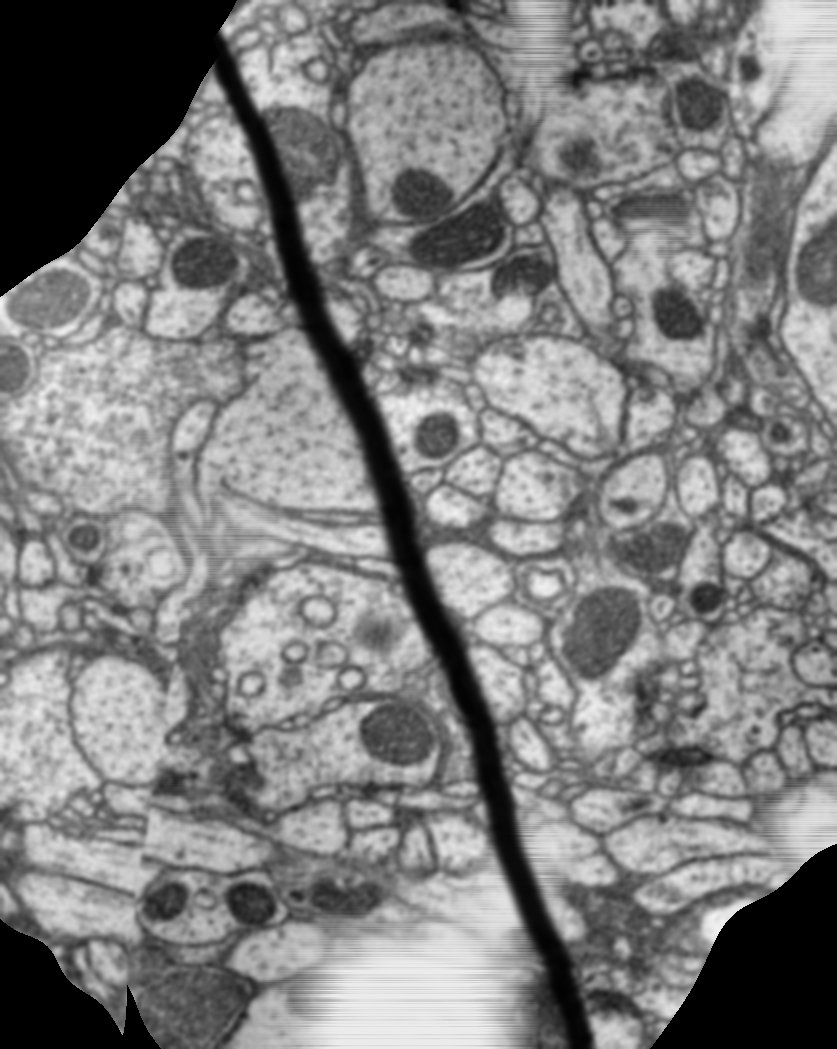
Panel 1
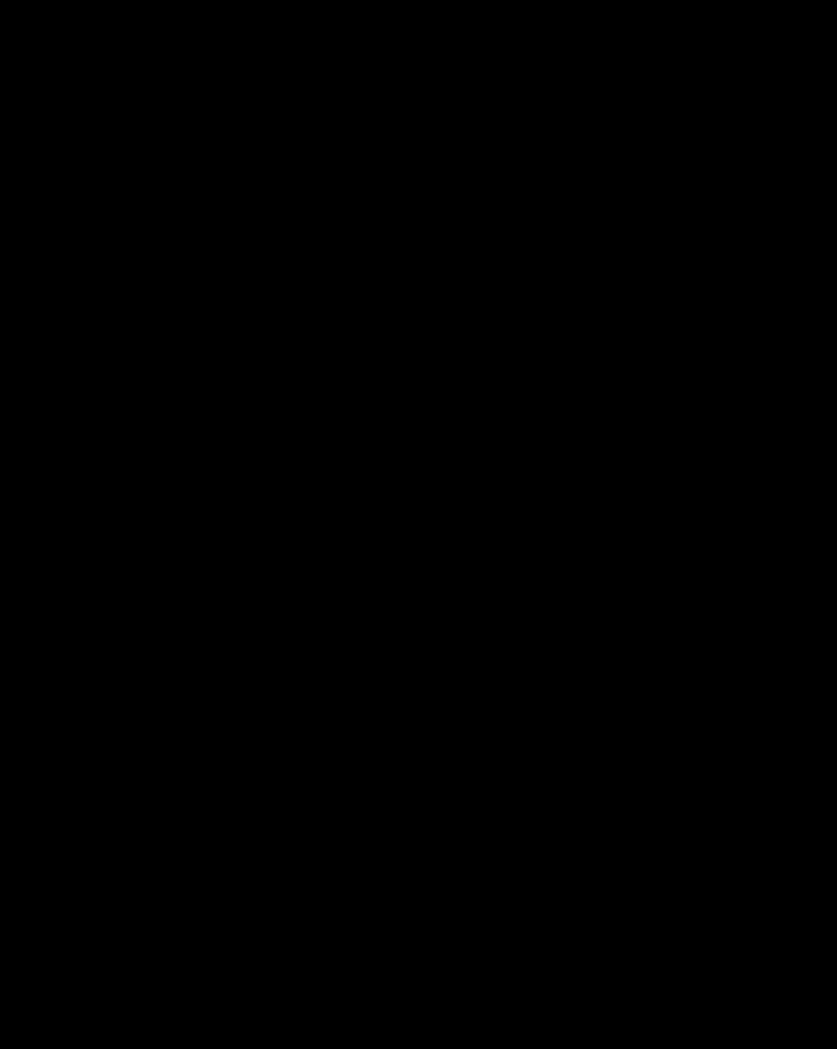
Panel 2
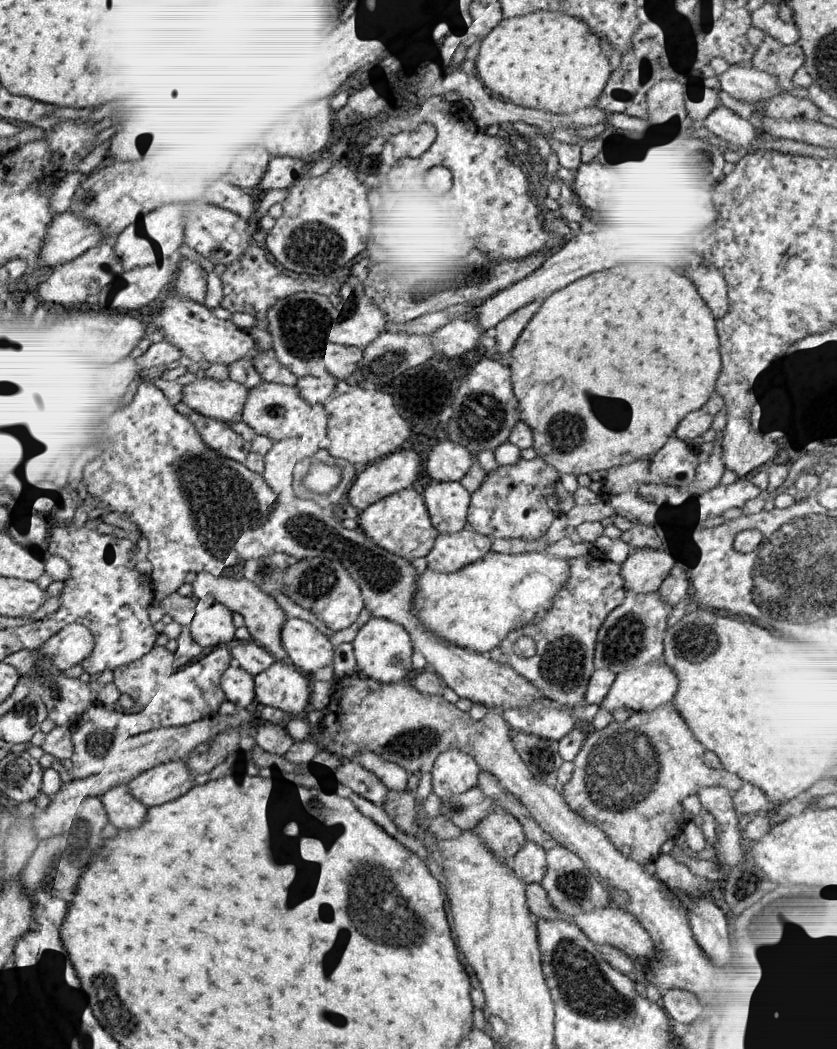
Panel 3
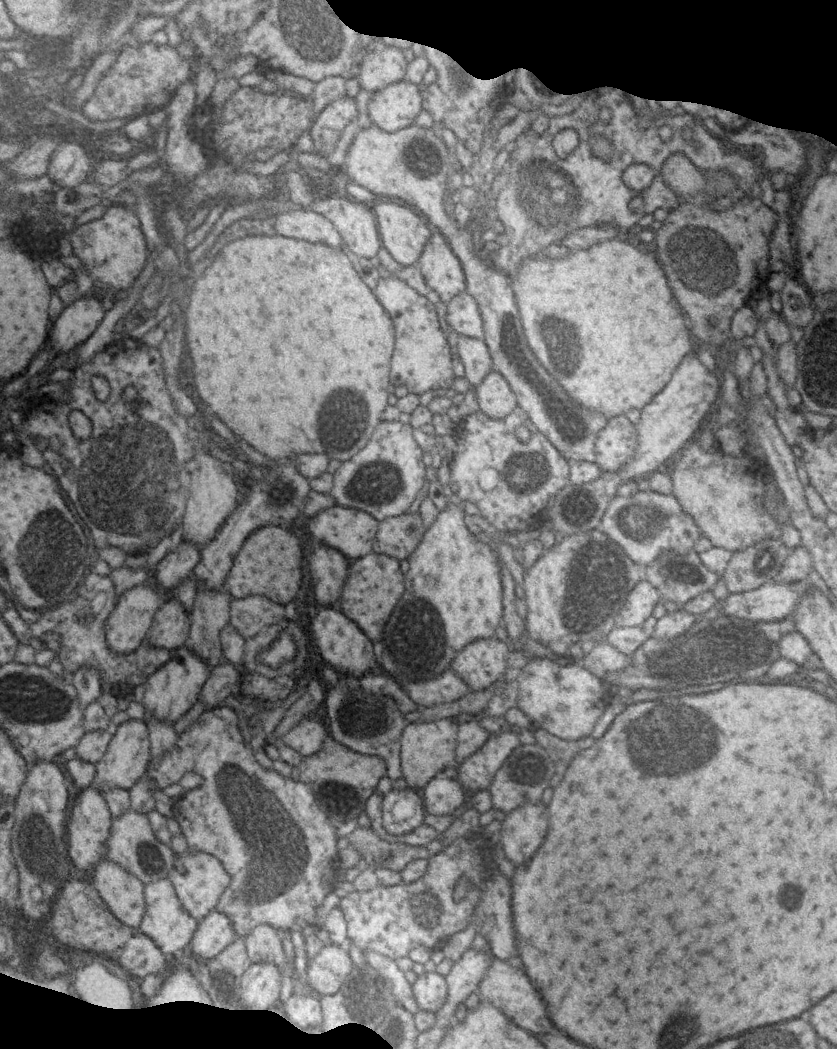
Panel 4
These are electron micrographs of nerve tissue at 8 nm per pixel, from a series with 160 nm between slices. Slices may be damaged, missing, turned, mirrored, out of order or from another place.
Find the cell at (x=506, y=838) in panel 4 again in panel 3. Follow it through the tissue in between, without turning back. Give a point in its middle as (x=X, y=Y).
(x=172, y=780)

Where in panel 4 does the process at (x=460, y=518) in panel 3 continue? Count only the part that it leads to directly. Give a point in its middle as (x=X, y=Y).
(x=353, y=532)

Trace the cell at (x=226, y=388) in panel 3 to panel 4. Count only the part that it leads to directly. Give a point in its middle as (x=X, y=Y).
(x=126, y=759)

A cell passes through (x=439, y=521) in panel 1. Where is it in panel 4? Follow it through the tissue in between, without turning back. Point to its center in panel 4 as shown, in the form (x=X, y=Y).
(x=329, y=568)

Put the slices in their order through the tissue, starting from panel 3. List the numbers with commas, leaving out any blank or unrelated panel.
3, 1, 4

